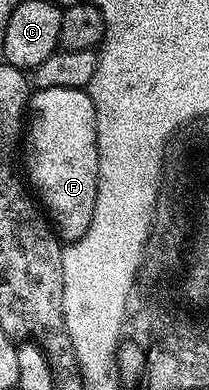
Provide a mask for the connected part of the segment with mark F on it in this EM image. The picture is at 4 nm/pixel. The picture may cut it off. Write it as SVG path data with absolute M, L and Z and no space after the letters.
M73 87L36 89L29 98L29 121L25 126L21 150L24 155L27 153L26 181L32 187L35 185L39 189L37 198L46 217L53 223L54 229L64 243L76 242L89 228L89 220L93 220L93 208L97 208L97 184L99 183L97 116L90 93L86 89Z

